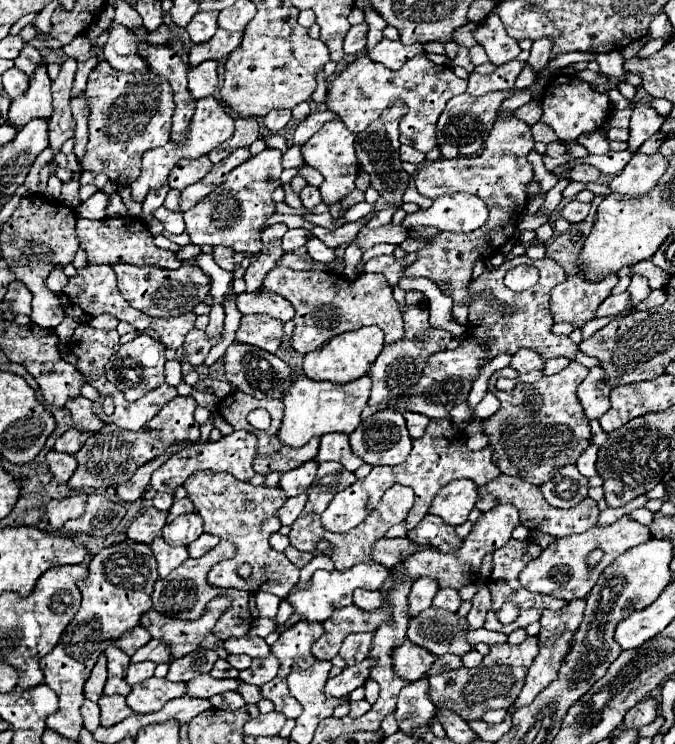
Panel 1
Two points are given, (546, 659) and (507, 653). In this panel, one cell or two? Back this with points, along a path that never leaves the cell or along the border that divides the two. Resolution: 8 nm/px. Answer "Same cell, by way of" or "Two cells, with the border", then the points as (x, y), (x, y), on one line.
Two cells, with the border (507, 709), (509, 709), (509, 706), (515, 702), (517, 696), (521, 693), (527, 672), (535, 656), (539, 653), (537, 636)

